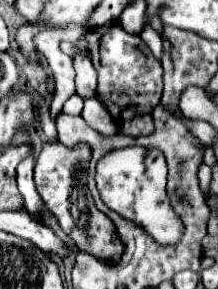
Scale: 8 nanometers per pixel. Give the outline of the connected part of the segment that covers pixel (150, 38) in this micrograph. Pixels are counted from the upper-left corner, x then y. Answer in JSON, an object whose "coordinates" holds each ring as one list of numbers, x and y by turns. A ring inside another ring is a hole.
{"coordinates":[[148,27,148,31,142,31,140,37,142,37,144,43,150,47,150,51,154,53,154,57,160,61,162,55,164,55,164,49,162,49,162,37,160,37,152,27]]}

